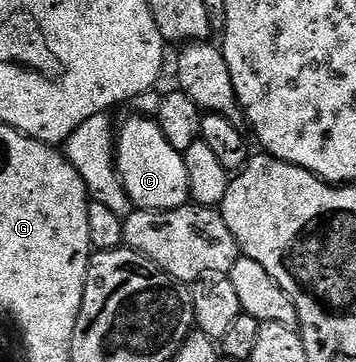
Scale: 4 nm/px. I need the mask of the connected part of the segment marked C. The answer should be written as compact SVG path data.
M134 117L116 132L116 168L127 197L143 211L174 211L190 202L184 154L163 137L156 118Z

